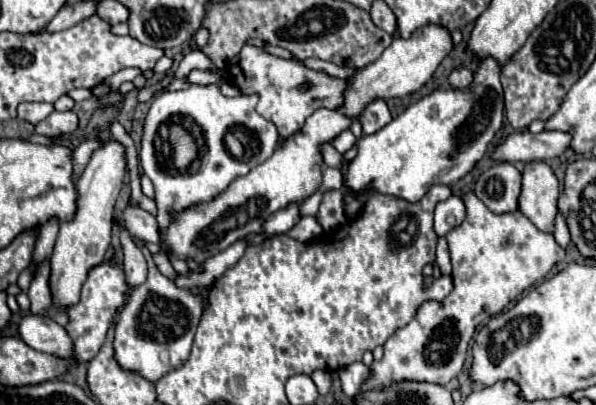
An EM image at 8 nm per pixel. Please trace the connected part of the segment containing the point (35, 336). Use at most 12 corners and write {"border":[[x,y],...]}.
{"border":[[42,315],[20,321],[20,337],[36,351],[74,359],[64,327]]}

